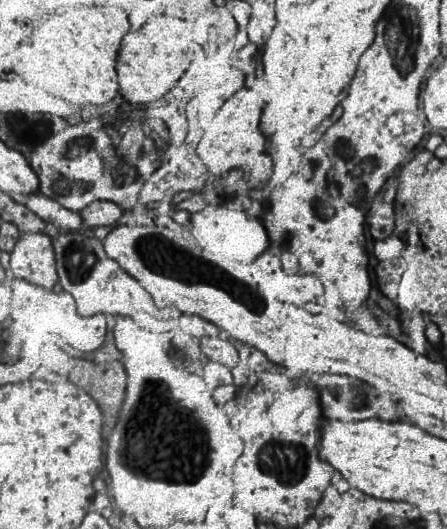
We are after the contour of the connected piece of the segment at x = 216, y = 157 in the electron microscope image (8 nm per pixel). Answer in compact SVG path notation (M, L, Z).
M241 88L237 94L233 94L221 106L221 110L211 120L209 128L203 132L203 138L197 146L197 156L207 166L209 174L223 178L235 168L247 172L249 164L253 164L253 160L259 154L263 154L263 150L267 146L267 138L259 130L263 106L265 106L263 98L259 96L259 92L255 92L251 88Z

